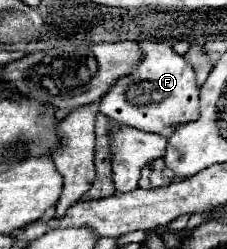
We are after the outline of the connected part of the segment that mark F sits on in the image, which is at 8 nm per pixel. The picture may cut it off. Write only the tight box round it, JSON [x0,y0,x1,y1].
[99,40,199,136]

